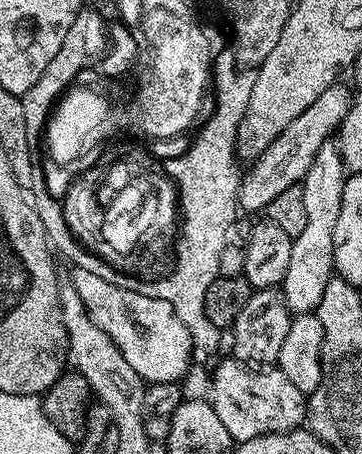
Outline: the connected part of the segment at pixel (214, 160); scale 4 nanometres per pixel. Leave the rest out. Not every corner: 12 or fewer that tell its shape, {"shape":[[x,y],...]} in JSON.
{"shape":[[234,49],[214,60],[215,110],[165,162],[183,237],[167,300],[199,344],[221,248],[237,217],[235,141],[254,73]]}

